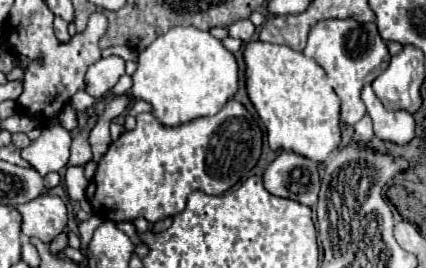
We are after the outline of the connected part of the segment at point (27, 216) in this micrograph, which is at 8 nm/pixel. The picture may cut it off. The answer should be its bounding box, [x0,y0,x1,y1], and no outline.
[16,196,68,244]

